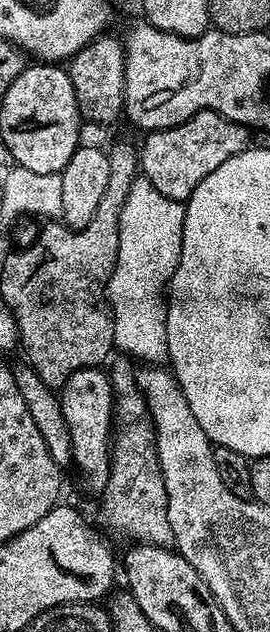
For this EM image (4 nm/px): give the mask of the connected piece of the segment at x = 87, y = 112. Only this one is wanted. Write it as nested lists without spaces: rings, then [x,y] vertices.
[[[103,34],[92,43],[84,45],[68,61],[68,71],[72,78],[72,90],[76,90],[76,106],[78,115],[83,121],[91,120],[94,124],[110,124],[117,116],[121,117],[124,112],[124,62],[126,61],[126,49],[121,43],[118,44],[110,37]]]

